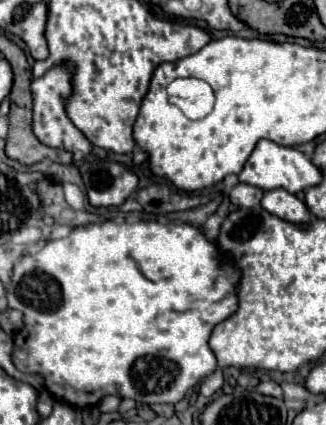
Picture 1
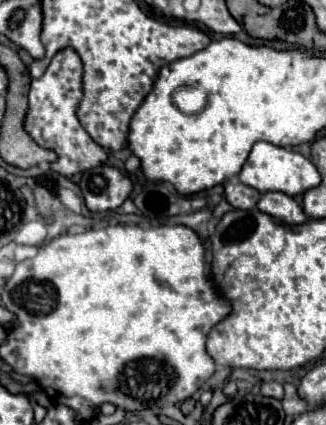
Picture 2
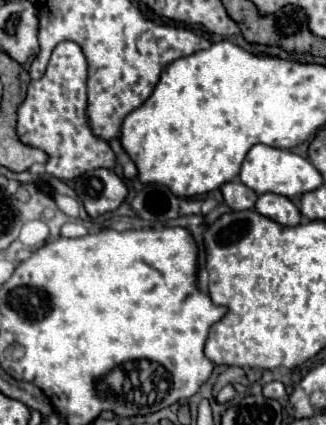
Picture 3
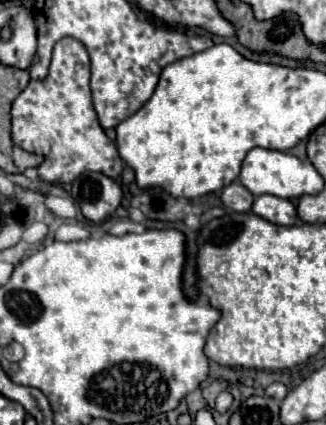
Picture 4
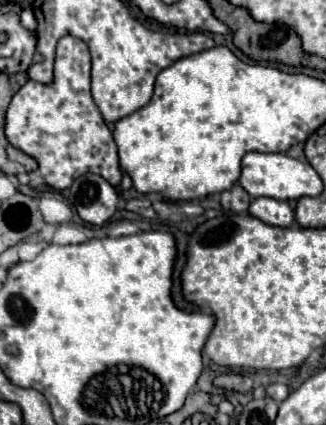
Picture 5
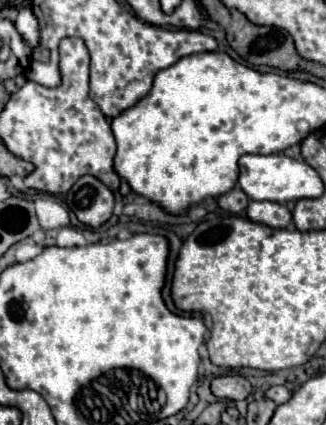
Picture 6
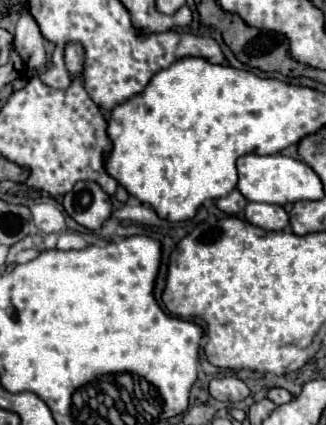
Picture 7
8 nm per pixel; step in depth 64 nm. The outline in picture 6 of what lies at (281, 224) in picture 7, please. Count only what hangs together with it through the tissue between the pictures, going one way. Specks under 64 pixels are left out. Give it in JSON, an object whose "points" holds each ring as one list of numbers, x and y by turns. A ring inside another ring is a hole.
{"points":[[250,202,246,214,252,222,264,224,268,228,288,228,292,224,292,214,284,204,278,202]]}

